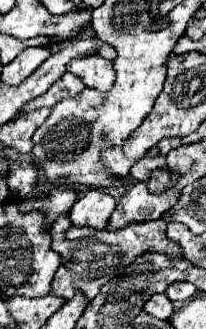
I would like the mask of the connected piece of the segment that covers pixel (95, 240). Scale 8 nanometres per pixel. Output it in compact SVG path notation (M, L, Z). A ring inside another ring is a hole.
M65 215L65 217L59 217L57 225L53 225L53 229L51 229L53 243L67 245L67 247L59 249L65 259L61 261L61 267L55 273L55 279L51 281L51 293L55 297L69 299L69 297L73 297L73 293L77 293L77 289L81 289L81 293L85 293L87 301L93 301L99 295L101 287L109 279L113 279L115 275L123 273L125 267L129 263L133 263L133 259L137 255L141 255L141 253L145 253L149 249L167 253L171 257L181 257L179 247L173 241L169 241L167 235L165 235L167 223L163 219L157 219L157 221L139 221L139 223L123 227L123 229L115 229L115 231L103 229L103 231L97 231L95 235L91 235L87 239L75 239L75 241L69 241L65 237L65 233L67 233L69 227L71 227L71 221L69 221L69 215ZM73 243L77 243L77 249L75 249ZM71 245L73 245L73 249L71 249Z

